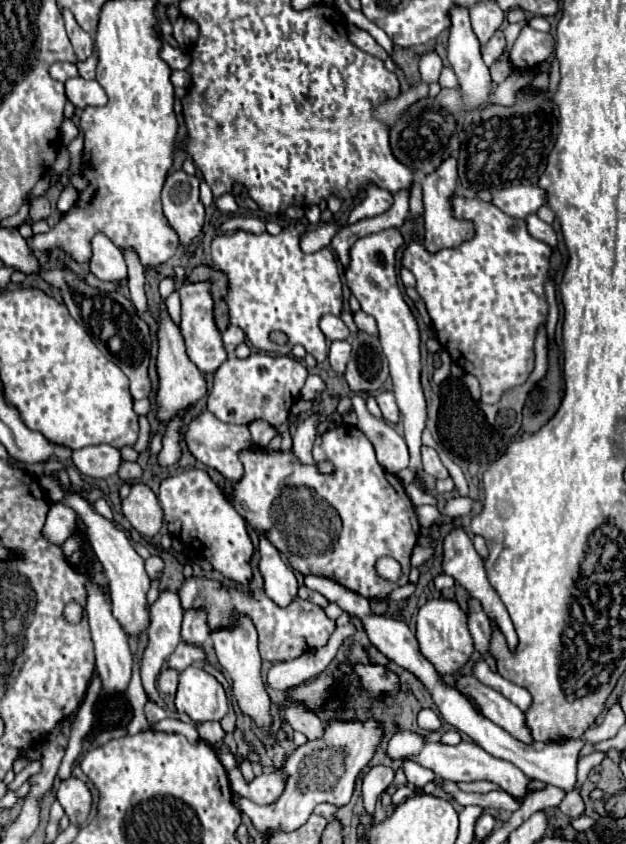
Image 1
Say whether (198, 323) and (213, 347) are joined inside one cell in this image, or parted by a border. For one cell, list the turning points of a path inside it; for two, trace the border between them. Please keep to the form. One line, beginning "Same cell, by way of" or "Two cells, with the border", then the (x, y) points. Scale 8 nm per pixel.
Same cell, by way of (210, 335)

